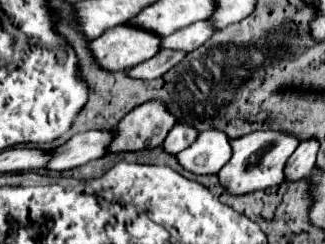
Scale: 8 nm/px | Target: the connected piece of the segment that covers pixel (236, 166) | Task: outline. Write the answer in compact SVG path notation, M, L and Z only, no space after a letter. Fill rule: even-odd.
M273 129L253 131L249 135L231 139L233 157L221 167L219 181L233 195L251 193L251 191L257 191L257 189L267 189L267 187L279 185L283 181L283 177L285 177L283 175L285 163L291 157L291 153L297 149L297 145L299 145L299 139L293 133L273 131Z

